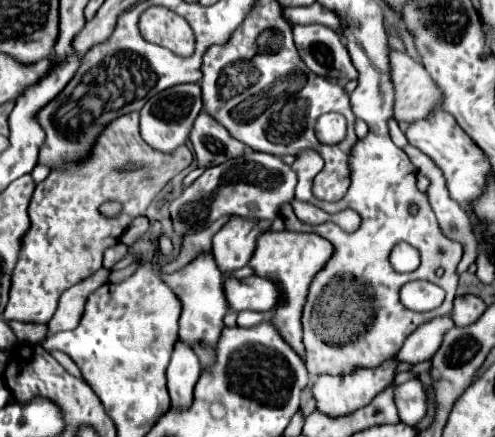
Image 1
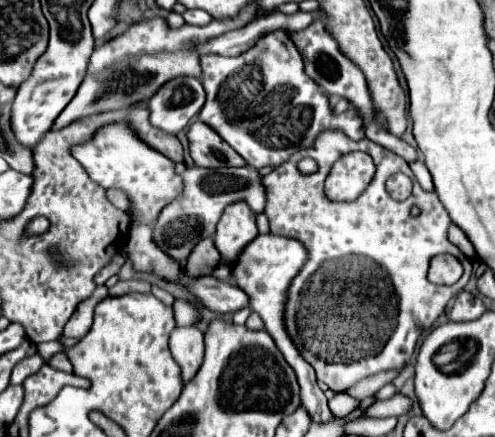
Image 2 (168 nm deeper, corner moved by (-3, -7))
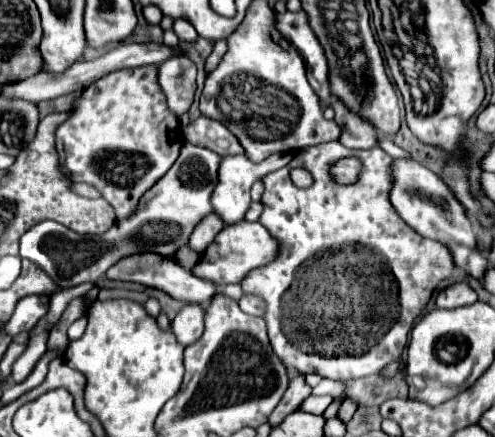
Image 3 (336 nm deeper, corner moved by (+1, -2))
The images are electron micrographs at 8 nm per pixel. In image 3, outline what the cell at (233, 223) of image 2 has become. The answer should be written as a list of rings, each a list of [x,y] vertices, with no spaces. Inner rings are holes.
[[[271,154],[267,160],[263,160],[261,164],[253,164],[247,156],[229,156],[229,158],[223,158],[221,162],[221,168],[219,168],[219,184],[211,196],[211,204],[213,204],[213,210],[215,214],[219,214],[219,218],[229,226],[229,224],[235,224],[235,222],[241,222],[245,220],[245,214],[251,206],[251,196],[249,196],[249,190],[251,186],[255,184],[255,180],[259,176],[265,176],[269,174],[271,170],[277,170],[277,168],[283,168],[291,162],[293,154]]]

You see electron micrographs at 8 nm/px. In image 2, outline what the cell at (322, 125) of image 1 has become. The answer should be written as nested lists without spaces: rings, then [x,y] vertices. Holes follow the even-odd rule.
[[[325,131],[323,135],[319,135],[319,139],[315,141],[313,147],[291,155],[291,159],[287,163],[283,163],[277,169],[273,169],[271,173],[263,175],[261,183],[267,193],[265,213],[269,217],[271,233],[283,235],[283,237],[293,237],[293,239],[301,241],[307,249],[307,261],[303,263],[301,271],[297,273],[297,277],[291,281],[291,287],[287,289],[285,329],[287,329],[287,335],[293,339],[295,347],[299,349],[301,357],[315,369],[317,381],[327,383],[333,391],[343,391],[343,389],[351,387],[353,383],[357,383],[359,379],[365,379],[373,373],[399,369],[405,363],[409,363],[409,359],[415,353],[421,333],[427,331],[435,323],[435,319],[443,313],[447,301],[453,295],[457,295],[471,277],[471,261],[447,237],[451,219],[449,219],[449,213],[445,211],[445,207],[441,205],[437,193],[421,189],[421,185],[417,183],[417,179],[411,173],[405,159],[391,155],[391,151],[387,151],[367,139],[355,143],[337,131]],[[349,151],[369,153],[375,161],[377,171],[375,171],[375,177],[369,183],[369,187],[353,203],[333,203],[331,199],[327,199],[327,195],[323,191],[323,181],[325,181],[331,165],[341,155],[347,155]],[[305,157],[311,157],[317,163],[317,171],[311,175],[303,175],[297,169],[299,161]],[[395,173],[405,173],[413,181],[413,191],[411,191],[409,199],[405,199],[405,201],[391,199],[391,195],[385,189],[385,181]],[[411,207],[419,207],[421,213],[417,217],[413,217]],[[439,253],[455,253],[455,257],[461,261],[461,265],[465,269],[463,277],[451,287],[435,285],[427,279],[429,261],[431,261],[431,257],[435,257]]]

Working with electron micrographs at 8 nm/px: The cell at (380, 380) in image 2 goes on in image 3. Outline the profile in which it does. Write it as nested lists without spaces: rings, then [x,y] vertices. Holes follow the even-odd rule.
[[[321,380],[313,388],[313,394],[329,394],[333,398],[347,398],[347,386],[337,380]]]

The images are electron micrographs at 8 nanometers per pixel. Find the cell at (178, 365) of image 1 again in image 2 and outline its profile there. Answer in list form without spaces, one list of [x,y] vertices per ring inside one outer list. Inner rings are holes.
[[[195,325],[175,327],[169,337],[169,347],[173,359],[183,369],[183,381],[187,383],[203,363],[203,333]]]

